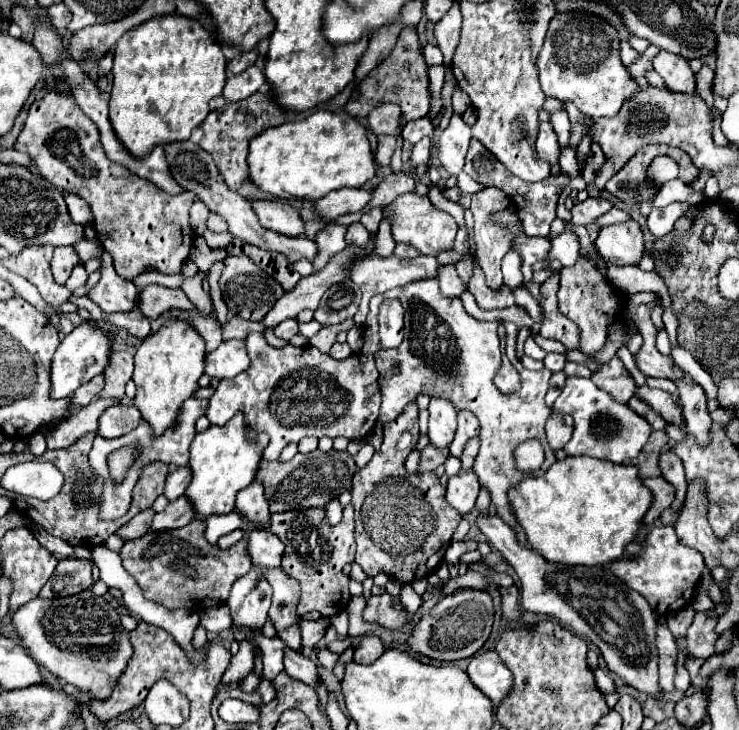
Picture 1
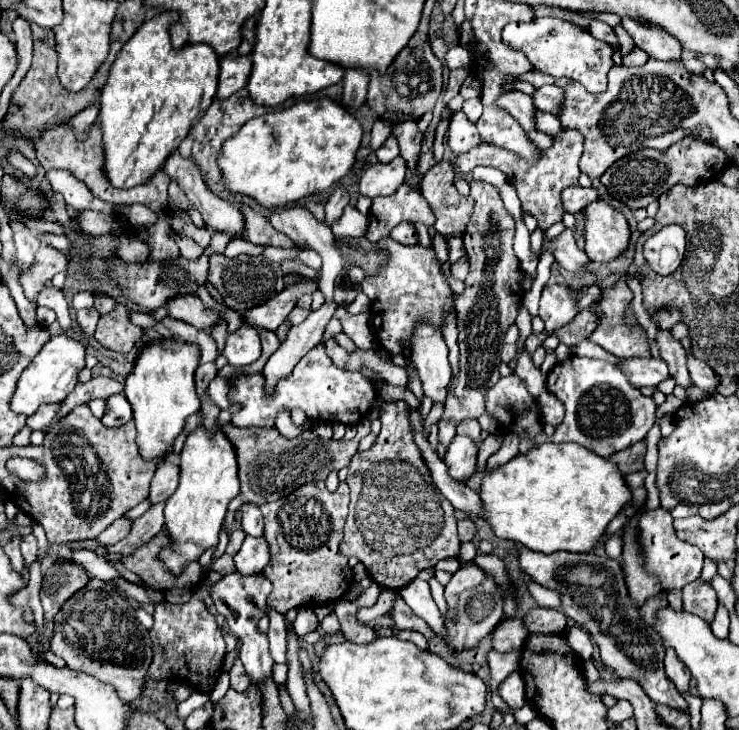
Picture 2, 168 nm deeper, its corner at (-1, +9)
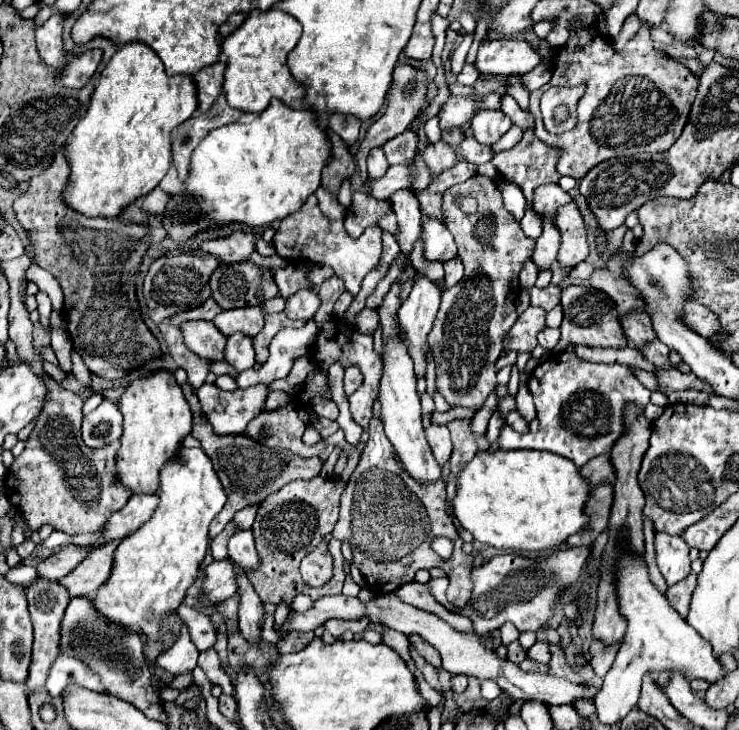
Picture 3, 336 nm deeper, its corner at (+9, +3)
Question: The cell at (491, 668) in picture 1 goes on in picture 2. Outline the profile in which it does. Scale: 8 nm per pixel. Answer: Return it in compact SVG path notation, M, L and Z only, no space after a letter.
M516 670L500 684L500 696L510 708L522 708L526 704L526 690L522 684L522 674Z

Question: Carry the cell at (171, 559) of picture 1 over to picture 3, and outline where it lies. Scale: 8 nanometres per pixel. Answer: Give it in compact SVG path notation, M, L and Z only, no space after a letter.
M230 522L230 524L222 530L222 534L218 534L218 536L211 540L210 551L214 560L224 560L228 558L228 542L234 530L238 530L238 526Z

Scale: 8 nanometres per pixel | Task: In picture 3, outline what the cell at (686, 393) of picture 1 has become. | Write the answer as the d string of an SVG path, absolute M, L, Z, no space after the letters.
M642 312L630 314L630 316L626 316L622 320L622 324L624 324L624 332L628 334L628 340L632 344L636 344L638 350L642 350L648 342L658 340L658 336L656 336L656 332L652 328L652 320L650 320L648 314L642 314Z

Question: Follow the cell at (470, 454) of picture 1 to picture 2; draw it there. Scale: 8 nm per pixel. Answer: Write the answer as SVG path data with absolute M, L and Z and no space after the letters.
M462 420L462 424L458 424L458 434L468 436L468 438L472 438L474 442L482 442L480 432L482 432L482 428L480 428L478 420Z

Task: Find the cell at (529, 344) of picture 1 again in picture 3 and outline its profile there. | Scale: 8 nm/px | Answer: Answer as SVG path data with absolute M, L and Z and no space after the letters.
M546 328L546 330L540 332L540 338L538 338L540 346L544 346L546 350L552 350L558 344L558 340L560 340L560 330L558 328Z

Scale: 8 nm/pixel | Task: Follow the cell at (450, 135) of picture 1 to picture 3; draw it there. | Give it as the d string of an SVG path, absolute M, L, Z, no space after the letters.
M464 136L458 144L458 154L460 158L464 158L466 162L472 162L472 164L484 164L484 162L490 162L492 158L492 148L476 142L474 138L468 138Z

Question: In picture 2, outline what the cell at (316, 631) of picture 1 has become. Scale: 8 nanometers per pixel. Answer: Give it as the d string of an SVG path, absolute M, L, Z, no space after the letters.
M334 612L328 614L328 616L320 622L320 628L322 628L322 632L326 632L326 634L336 634L336 632L340 630L340 624L338 624L336 614L334 614Z

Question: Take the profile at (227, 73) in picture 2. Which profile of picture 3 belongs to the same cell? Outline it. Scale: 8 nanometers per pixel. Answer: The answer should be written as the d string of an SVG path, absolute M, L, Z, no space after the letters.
M216 62L212 66L202 68L194 76L194 80L198 84L198 108L200 108L200 112L206 112L212 106L212 102L222 94L224 70L226 70L226 62Z

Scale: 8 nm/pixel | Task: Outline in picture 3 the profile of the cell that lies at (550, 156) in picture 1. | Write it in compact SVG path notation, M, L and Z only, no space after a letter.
M482 94L482 96L452 96L440 108L440 128L466 126L482 110L500 110L500 94Z

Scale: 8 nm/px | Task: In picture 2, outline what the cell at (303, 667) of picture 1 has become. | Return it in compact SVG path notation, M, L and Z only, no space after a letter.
M266 606L266 616L270 618L270 628L266 632L270 654L276 662L286 662L286 618L270 606Z

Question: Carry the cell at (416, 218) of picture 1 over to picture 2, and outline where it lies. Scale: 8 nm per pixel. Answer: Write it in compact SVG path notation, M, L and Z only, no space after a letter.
M402 184L392 196L380 196L372 200L366 238L370 242L378 242L400 222L422 222L428 228L434 226L434 214L428 202L422 198L420 190L412 192L406 184Z

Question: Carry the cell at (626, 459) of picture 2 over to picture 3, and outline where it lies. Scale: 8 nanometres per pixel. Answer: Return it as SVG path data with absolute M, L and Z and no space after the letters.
M610 456L592 458L586 466L582 466L582 472L584 472L586 478L590 478L592 486L600 486L604 482L610 482L610 484L616 482L616 472L612 468Z

